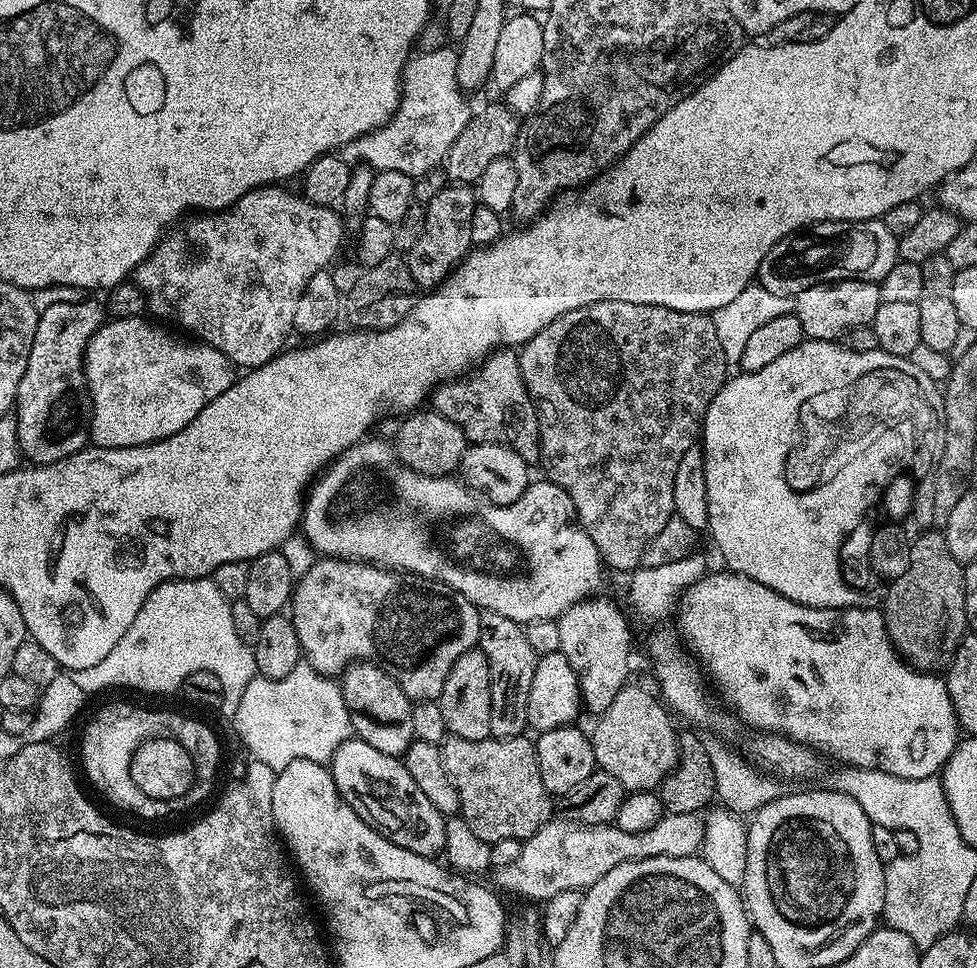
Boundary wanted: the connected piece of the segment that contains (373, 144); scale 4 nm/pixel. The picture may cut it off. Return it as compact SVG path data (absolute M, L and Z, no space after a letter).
M432 48L429 52L419 52L404 65L402 95L392 119L375 132L359 136L339 149L338 154L347 164L359 162L376 172L394 170L398 174L417 178L447 161L454 138L466 130L474 112L468 109L469 97L456 77L457 49Z

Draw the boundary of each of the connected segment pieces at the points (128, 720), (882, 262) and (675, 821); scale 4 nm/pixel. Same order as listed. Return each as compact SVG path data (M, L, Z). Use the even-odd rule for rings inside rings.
M108 704L96 712L96 717L84 728L84 737L80 740L80 760L84 763L84 772L88 780L109 800L120 808L128 808L132 816L141 816L144 820L160 820L171 812L184 812L191 804L203 798L203 787L194 786L182 798L159 800L150 798L134 786L130 778L130 758L142 742L152 740L152 732L164 732L164 724L172 724L168 716L148 716L148 706L136 704Z
M883 219L827 220L770 246L770 254L762 258L762 266L756 271L756 280L773 294L796 297L810 286L836 280L879 282L894 270L897 259L898 237L886 230Z
M666 814L656 825L650 826L650 830L642 830L642 834L629 834L626 830L618 830L615 823L577 824L569 819L563 819L549 820L529 840L524 841L522 854L518 854L518 862L510 862L510 866L495 869L497 884L495 887L501 893L513 892L516 896L525 896L528 902L543 902L554 898L554 894L562 894L562 890L579 892L592 888L594 882L598 882L598 878L606 878L606 874L610 874L614 866L622 866L622 862L634 862L659 856L670 858L694 856L704 846L704 820L697 814L674 814L673 816Z

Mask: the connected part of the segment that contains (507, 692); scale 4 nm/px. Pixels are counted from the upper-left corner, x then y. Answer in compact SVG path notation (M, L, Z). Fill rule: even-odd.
M481 611L480 651L486 654L490 666L490 730L495 739L525 735L528 728L530 686L534 678L537 656L526 642L524 625L506 618L506 614Z

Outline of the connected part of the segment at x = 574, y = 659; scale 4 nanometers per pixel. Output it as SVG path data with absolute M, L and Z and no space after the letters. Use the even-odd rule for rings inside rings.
M596 594L566 610L556 625L562 641L559 651L578 678L583 707L593 714L604 712L614 702L614 694L629 683L632 672L632 628L623 610L604 594Z

